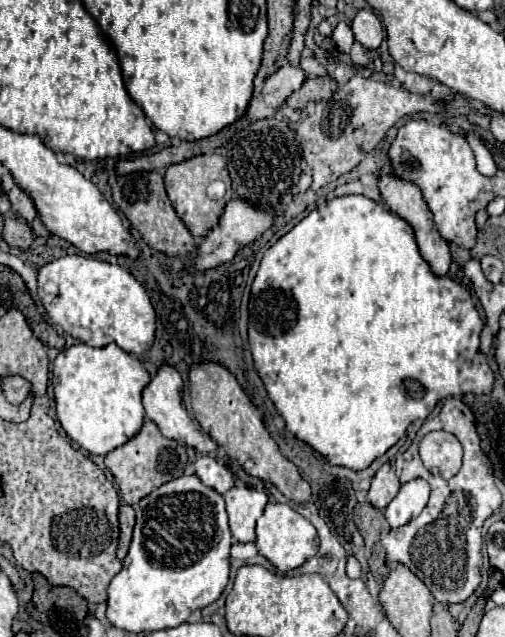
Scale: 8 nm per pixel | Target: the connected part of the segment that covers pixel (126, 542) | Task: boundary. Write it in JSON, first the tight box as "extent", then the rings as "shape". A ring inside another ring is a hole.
{"extent":[118,506,134,560],"shape":[[[120,506],[120,542],[118,542],[118,560],[122,560],[128,554],[130,542],[132,542],[132,530],[134,530],[134,510],[132,506]]]}

